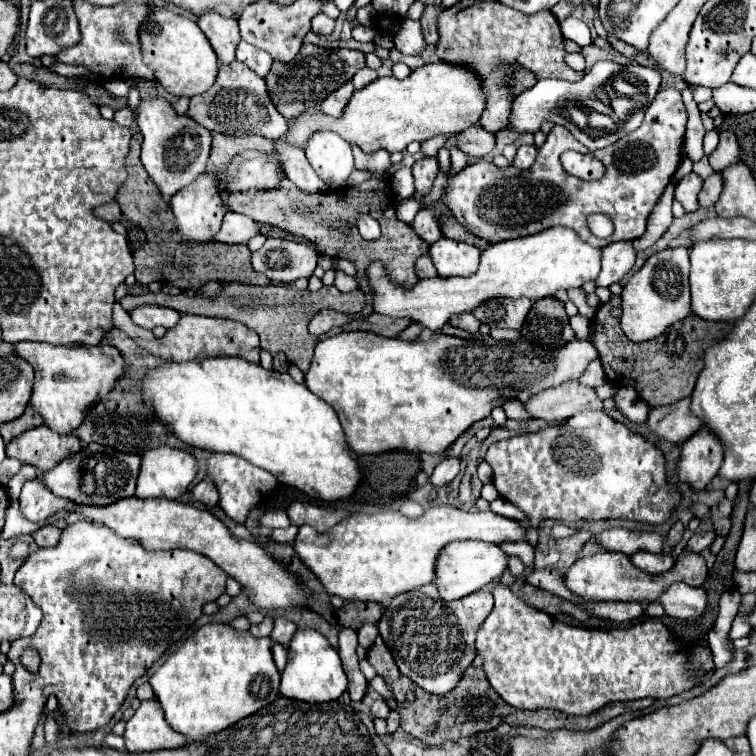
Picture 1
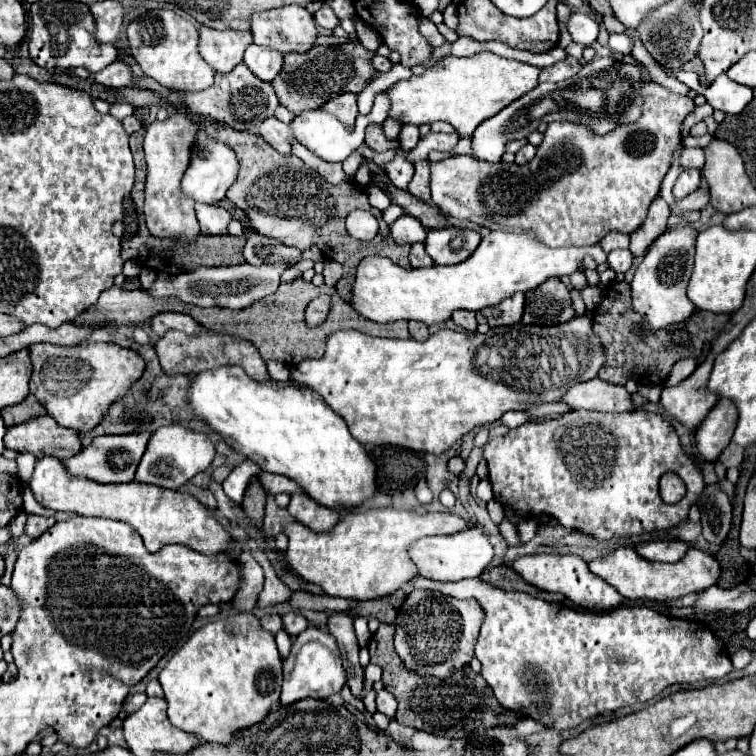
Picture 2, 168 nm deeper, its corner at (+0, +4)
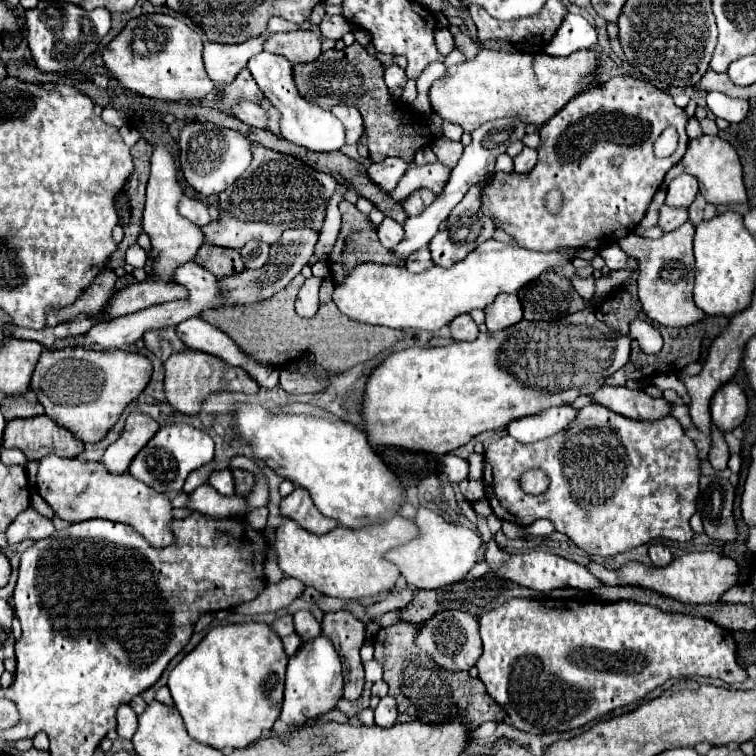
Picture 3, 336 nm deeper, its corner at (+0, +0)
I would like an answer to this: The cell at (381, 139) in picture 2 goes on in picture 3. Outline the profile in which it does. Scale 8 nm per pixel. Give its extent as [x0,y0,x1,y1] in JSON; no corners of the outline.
[293,42,431,162]

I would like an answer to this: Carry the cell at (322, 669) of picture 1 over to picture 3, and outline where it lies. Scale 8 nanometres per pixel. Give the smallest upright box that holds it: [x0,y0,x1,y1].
[281,636,343,728]

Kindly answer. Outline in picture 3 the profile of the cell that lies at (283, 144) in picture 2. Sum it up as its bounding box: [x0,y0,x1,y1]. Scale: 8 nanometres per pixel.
[235,100,269,130]

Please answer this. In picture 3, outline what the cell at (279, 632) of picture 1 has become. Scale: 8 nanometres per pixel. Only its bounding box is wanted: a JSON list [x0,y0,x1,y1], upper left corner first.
[293,610,321,642]

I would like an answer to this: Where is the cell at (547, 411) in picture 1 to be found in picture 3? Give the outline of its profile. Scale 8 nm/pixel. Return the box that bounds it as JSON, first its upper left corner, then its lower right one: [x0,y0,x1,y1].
[591,386,669,420]

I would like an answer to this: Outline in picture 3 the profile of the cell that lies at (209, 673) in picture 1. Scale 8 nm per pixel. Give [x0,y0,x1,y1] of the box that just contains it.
[167,624,287,750]

